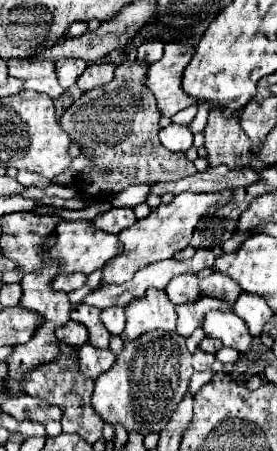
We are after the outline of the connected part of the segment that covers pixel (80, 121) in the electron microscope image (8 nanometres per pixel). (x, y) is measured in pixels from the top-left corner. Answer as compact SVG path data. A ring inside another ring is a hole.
M124 61L116 67L110 85L82 93L82 97L76 99L58 119L72 143L80 145L80 153L88 157L94 155L96 159L96 163L80 173L82 189L88 197L100 197L102 193L116 195L130 185L178 181L196 173L194 163L188 161L184 153L166 151L158 139L160 113L154 105L154 95L144 85L146 69L148 65L144 61Z

